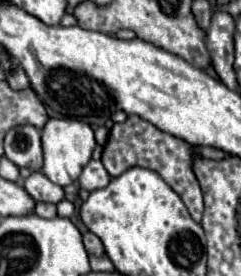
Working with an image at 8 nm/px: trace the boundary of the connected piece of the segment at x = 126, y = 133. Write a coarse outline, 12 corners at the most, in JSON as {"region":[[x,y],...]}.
{"region":[[141,116],[111,128],[101,160],[109,176],[157,172],[195,222],[203,194],[191,146]]}

